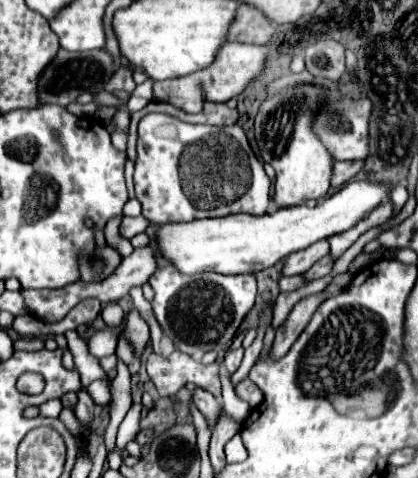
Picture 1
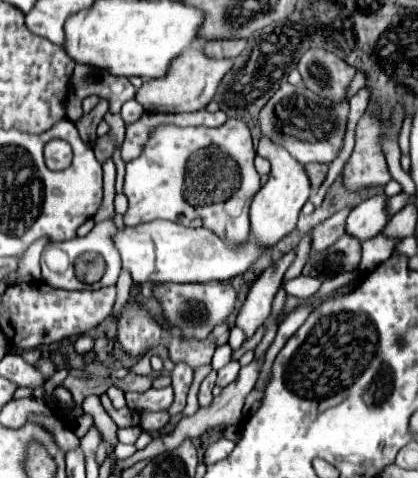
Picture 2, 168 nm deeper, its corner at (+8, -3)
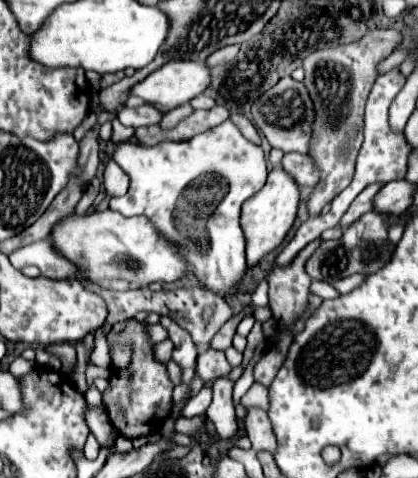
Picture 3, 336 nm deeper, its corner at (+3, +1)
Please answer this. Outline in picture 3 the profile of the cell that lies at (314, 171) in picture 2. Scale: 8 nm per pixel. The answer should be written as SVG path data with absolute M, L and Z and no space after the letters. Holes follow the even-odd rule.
M285 154L283 156L283 168L299 182L299 186L315 186L319 180L319 170L315 168L315 162L309 156L303 154Z

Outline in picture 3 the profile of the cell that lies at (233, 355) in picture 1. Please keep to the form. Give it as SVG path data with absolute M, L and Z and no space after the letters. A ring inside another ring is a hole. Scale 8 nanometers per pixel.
M217 378L213 384L213 402L207 410L207 418L215 424L219 438L229 440L237 434L237 418L233 412L233 386L235 382L229 378Z

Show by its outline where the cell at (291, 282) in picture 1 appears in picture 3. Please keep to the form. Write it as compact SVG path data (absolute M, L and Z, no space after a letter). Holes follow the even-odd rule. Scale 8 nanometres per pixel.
M311 282L311 294L315 294L315 296L321 296L321 298L333 298L333 296L339 296L339 292L331 286L331 284L327 284L327 282Z

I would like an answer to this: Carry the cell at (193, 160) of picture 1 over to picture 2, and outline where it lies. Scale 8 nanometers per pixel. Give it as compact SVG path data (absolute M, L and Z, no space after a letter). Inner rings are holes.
M228 118L218 128L206 128L206 126L156 128L144 152L132 162L126 162L124 194L128 198L128 210L124 212L124 224L136 226L140 222L160 218L190 228L208 228L210 232L216 232L220 240L228 240L228 244L246 244L250 240L250 224L248 224L250 202L260 190L260 176L254 168L254 156L256 152L252 148L252 136L242 120Z

